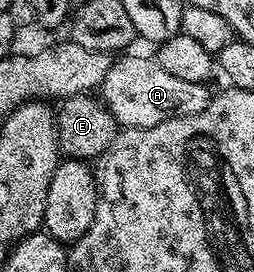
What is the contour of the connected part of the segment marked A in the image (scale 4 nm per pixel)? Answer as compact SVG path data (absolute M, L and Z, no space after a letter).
M129 55L118 56L110 64L107 75L99 86L100 100L105 102L118 126L131 129L155 127L155 123L191 115L207 107L211 90L206 82L187 83L187 79L178 79L177 76L163 71L163 67L159 67L156 60L125 56Z

